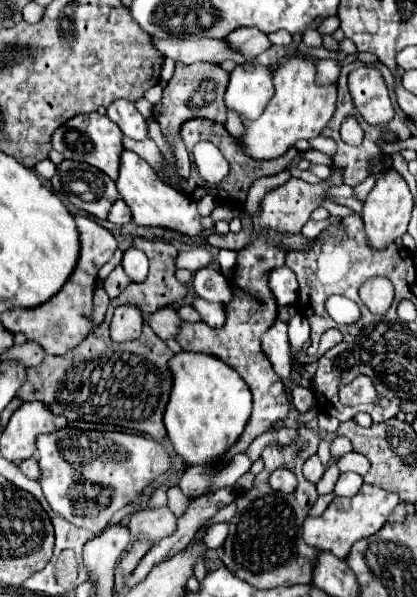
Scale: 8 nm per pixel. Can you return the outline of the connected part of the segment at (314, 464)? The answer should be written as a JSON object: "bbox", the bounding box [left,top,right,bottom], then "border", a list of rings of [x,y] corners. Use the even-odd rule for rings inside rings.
{"bbox":[304,456,326,484],"border":[[[312,456],[310,460],[306,460],[304,464],[304,476],[310,480],[310,484],[318,484],[318,480],[322,478],[326,466],[320,462],[318,456]]]}

